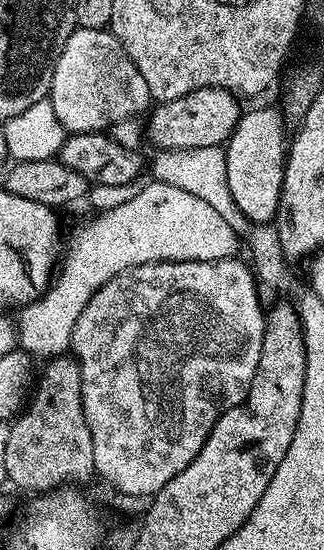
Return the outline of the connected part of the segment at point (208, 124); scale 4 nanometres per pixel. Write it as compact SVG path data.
M206 87L205 89L194 90L185 97L175 98L171 102L156 104L148 114L149 121L145 123L145 135L147 139L156 146L156 150L172 150L181 148L222 146L231 138L239 123L241 108L238 98L223 87Z

